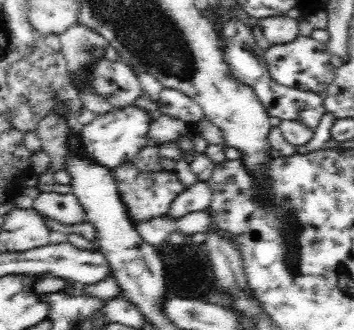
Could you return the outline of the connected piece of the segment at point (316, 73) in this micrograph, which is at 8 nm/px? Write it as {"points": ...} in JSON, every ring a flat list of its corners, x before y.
{"points":[[297,36,290,43,272,44,264,50,264,59,266,60,270,77,276,80,280,85,305,89,306,91,316,91,324,93,327,87,332,83,337,68,330,63,332,54,328,46,312,36]]}

